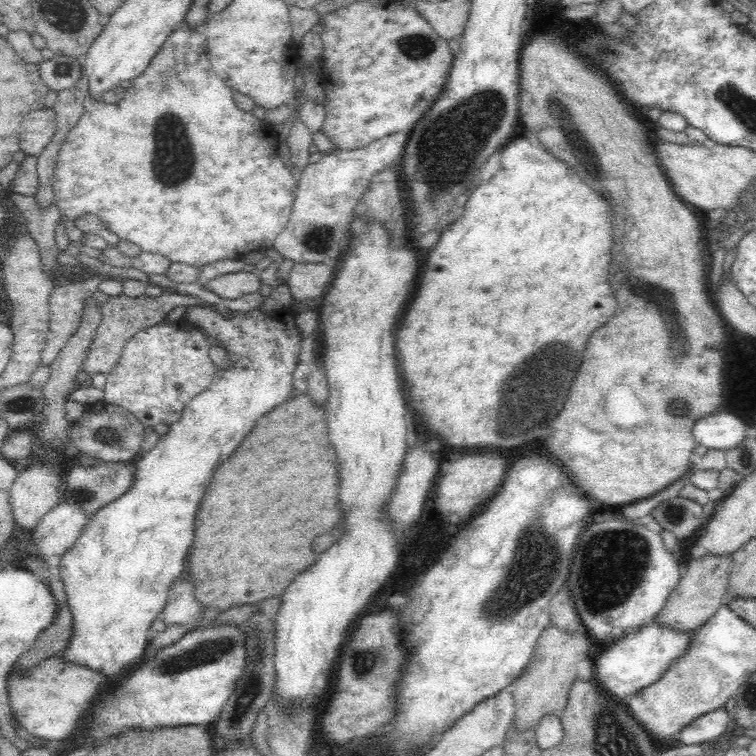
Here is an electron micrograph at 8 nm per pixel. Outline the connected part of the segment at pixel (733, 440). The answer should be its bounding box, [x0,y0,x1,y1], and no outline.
[694,414,750,450]

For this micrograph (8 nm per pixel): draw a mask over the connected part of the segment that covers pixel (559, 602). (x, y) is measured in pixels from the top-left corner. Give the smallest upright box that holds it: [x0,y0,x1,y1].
[550,588,584,634]

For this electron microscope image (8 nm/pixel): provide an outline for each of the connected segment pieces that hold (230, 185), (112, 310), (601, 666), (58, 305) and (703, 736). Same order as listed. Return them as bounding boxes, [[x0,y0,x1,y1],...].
[[54,28,298,268],[84,294,234,374],[594,622,694,700],[44,274,110,366],[676,708,732,746]]

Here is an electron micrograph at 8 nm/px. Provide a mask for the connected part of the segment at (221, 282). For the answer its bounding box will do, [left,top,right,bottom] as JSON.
[204,270,264,300]

